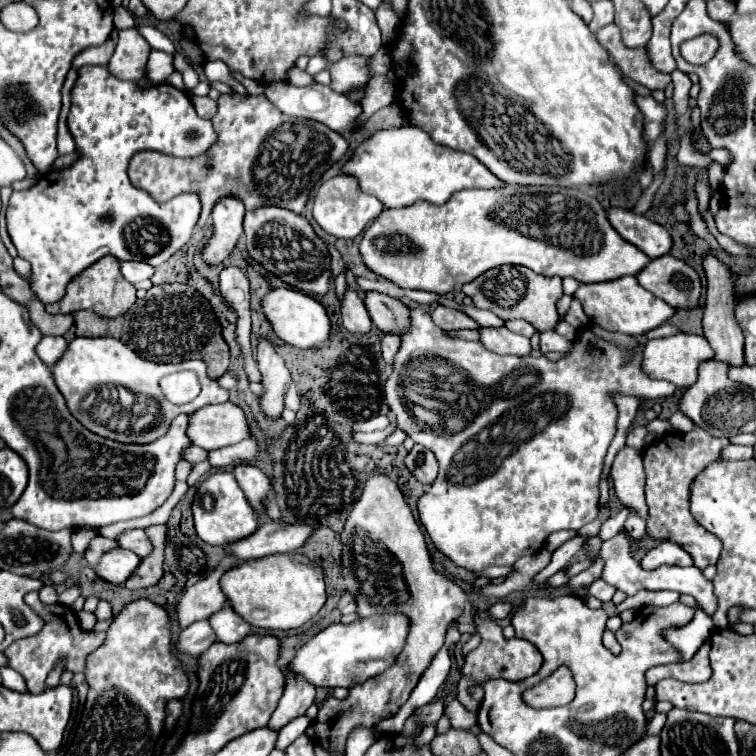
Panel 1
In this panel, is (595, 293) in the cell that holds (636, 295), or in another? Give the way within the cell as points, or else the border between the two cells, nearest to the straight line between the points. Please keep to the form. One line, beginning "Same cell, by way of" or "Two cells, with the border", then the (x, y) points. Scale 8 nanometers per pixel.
Same cell, by way of (615, 294)

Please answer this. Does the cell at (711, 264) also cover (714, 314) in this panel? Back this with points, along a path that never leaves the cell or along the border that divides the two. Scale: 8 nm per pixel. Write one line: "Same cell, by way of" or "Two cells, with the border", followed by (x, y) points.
Same cell, by way of (717, 289)

